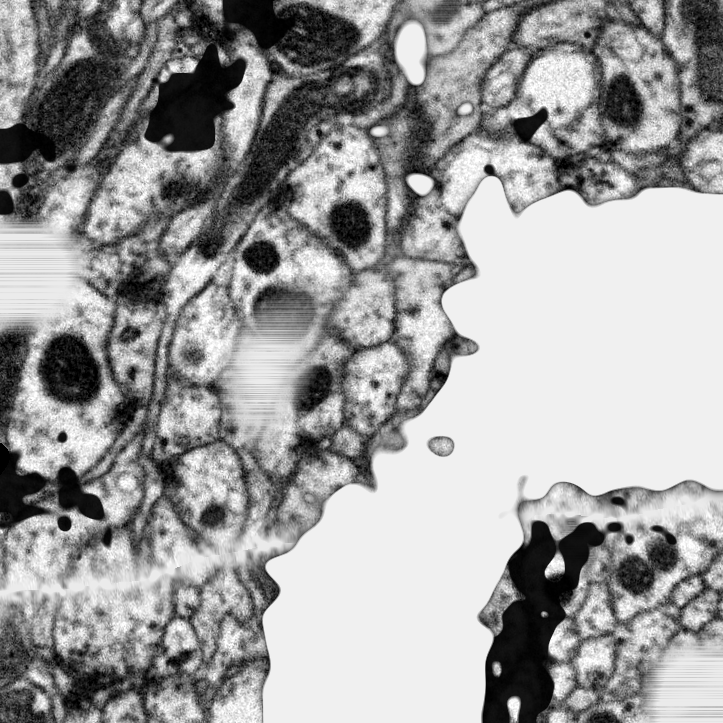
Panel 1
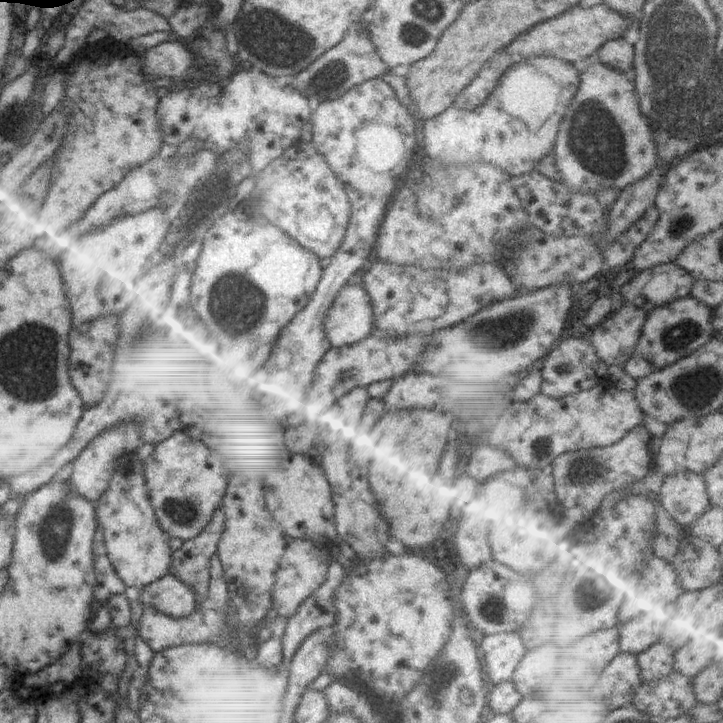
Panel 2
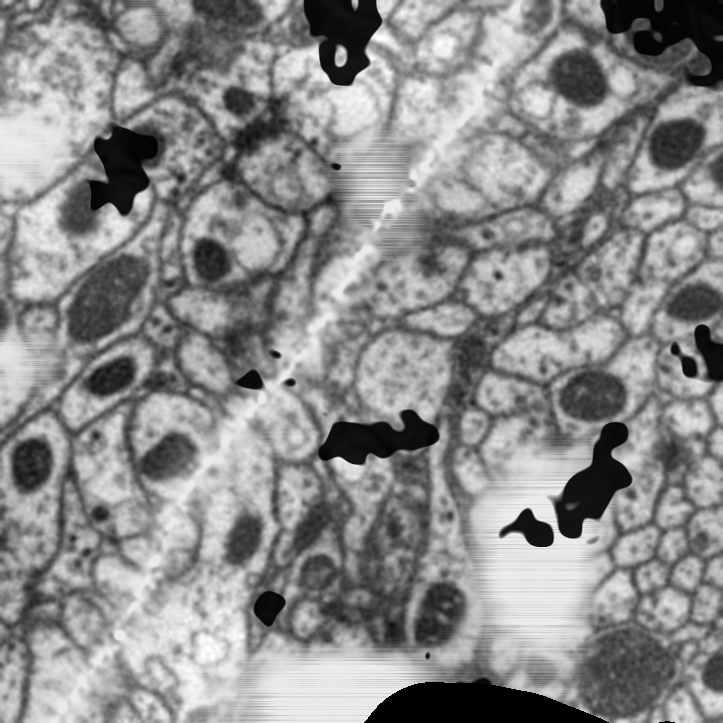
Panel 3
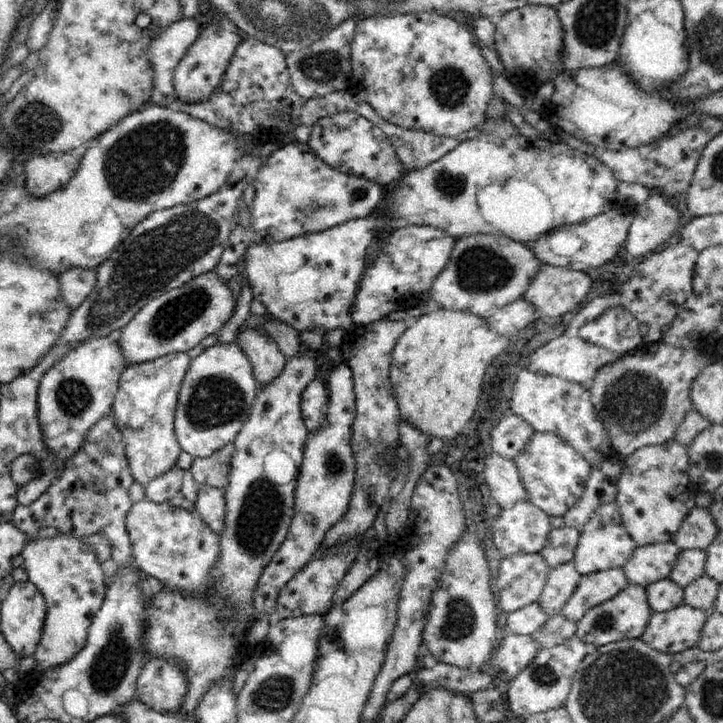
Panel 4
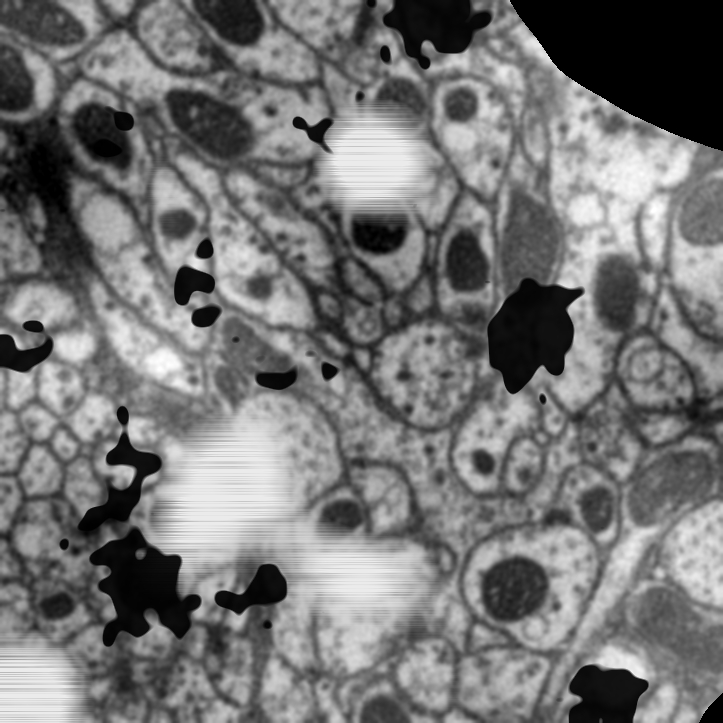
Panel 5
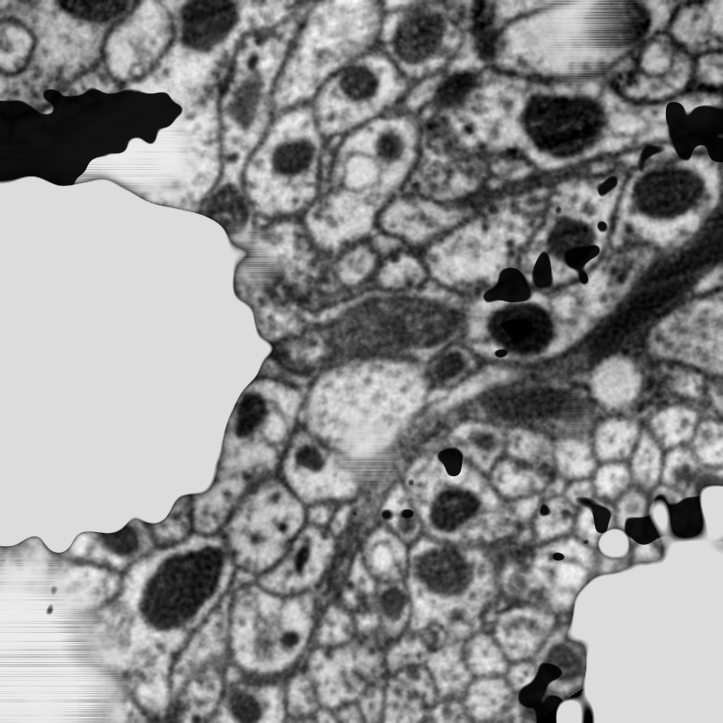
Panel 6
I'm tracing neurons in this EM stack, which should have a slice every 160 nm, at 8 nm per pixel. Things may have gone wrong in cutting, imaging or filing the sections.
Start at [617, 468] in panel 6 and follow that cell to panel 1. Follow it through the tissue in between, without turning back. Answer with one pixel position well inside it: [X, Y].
[593, 665]

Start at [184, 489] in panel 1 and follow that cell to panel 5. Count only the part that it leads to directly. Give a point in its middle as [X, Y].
[382, 231]

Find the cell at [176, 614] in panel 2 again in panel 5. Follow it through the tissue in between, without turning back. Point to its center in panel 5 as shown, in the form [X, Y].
[284, 178]

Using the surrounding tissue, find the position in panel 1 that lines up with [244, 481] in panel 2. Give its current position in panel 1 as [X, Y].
[280, 475]

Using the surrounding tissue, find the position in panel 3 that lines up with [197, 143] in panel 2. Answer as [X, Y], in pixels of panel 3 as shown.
[163, 110]

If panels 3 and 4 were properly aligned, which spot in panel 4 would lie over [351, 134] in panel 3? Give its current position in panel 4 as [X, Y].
[417, 112]

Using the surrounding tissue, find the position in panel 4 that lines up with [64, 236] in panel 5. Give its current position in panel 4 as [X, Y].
[399, 653]

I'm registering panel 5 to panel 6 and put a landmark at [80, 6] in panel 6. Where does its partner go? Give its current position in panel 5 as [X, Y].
[722, 233]

